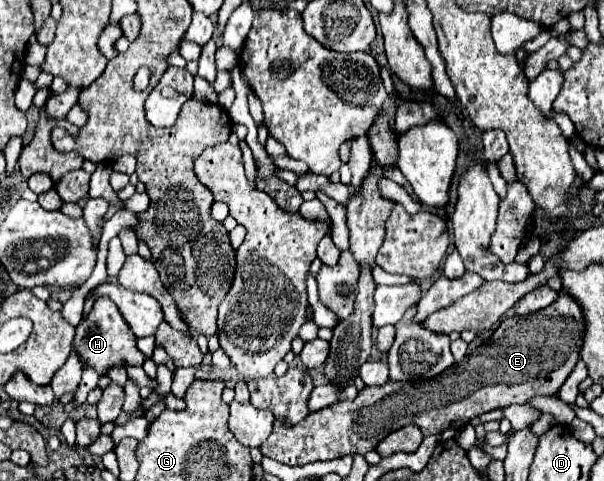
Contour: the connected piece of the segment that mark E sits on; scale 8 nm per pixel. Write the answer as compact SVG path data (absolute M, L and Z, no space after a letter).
M565 291L559 293L557 301L551 303L545 309L539 309L535 313L523 315L523 317L509 317L501 321L499 331L495 331L489 341L485 341L481 347L477 347L471 355L467 355L463 361L453 363L447 371L433 377L425 383L391 383L387 381L381 387L365 387L359 391L355 401L337 401L321 411L309 413L301 423L295 427L283 427L281 421L275 421L271 437L261 445L261 453L269 459L275 459L285 465L307 465L313 461L329 461L343 455L355 455L355 453L367 453L377 447L377 443L389 435L391 431L397 431L409 423L415 423L421 427L423 435L439 435L445 429L461 429L461 425L467 425L473 417L483 415L487 411L509 407L511 403L525 403L527 399L535 395L557 395L563 381L573 371L575 363L579 361L579 347L583 345L583 307L579 307L577 299L571 299Z

